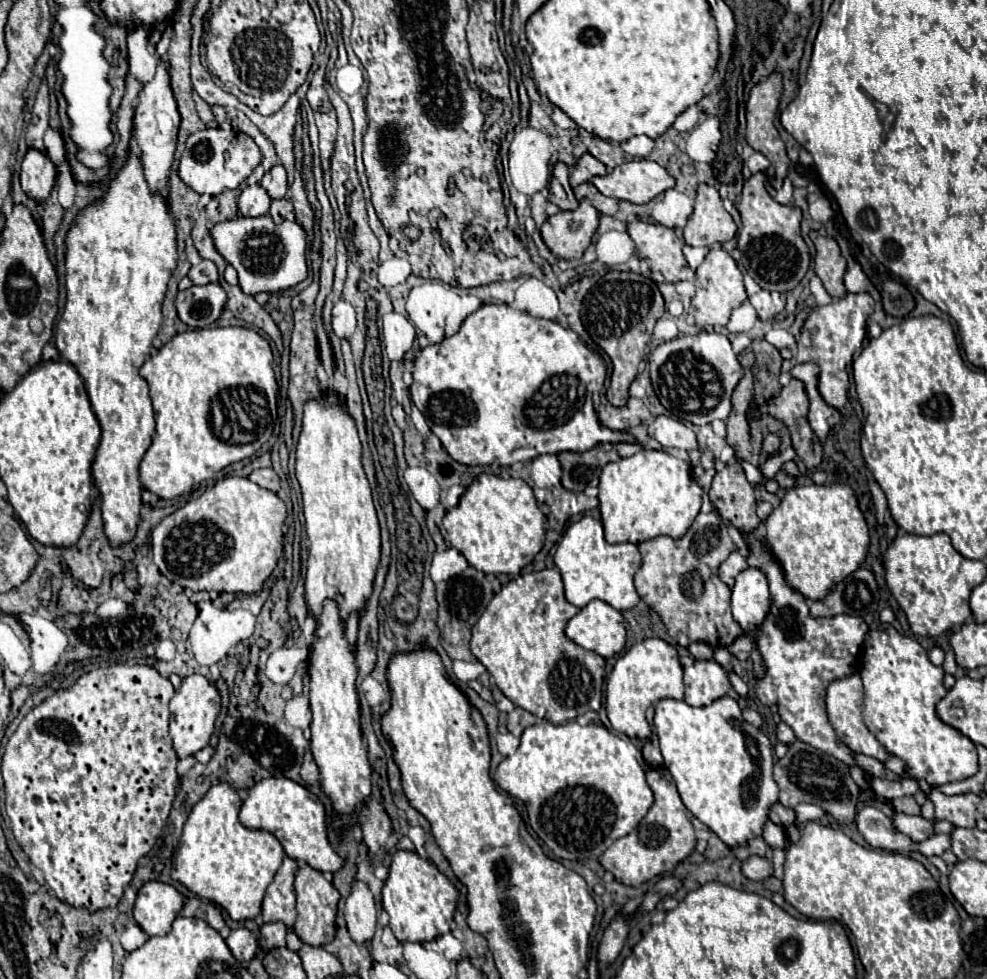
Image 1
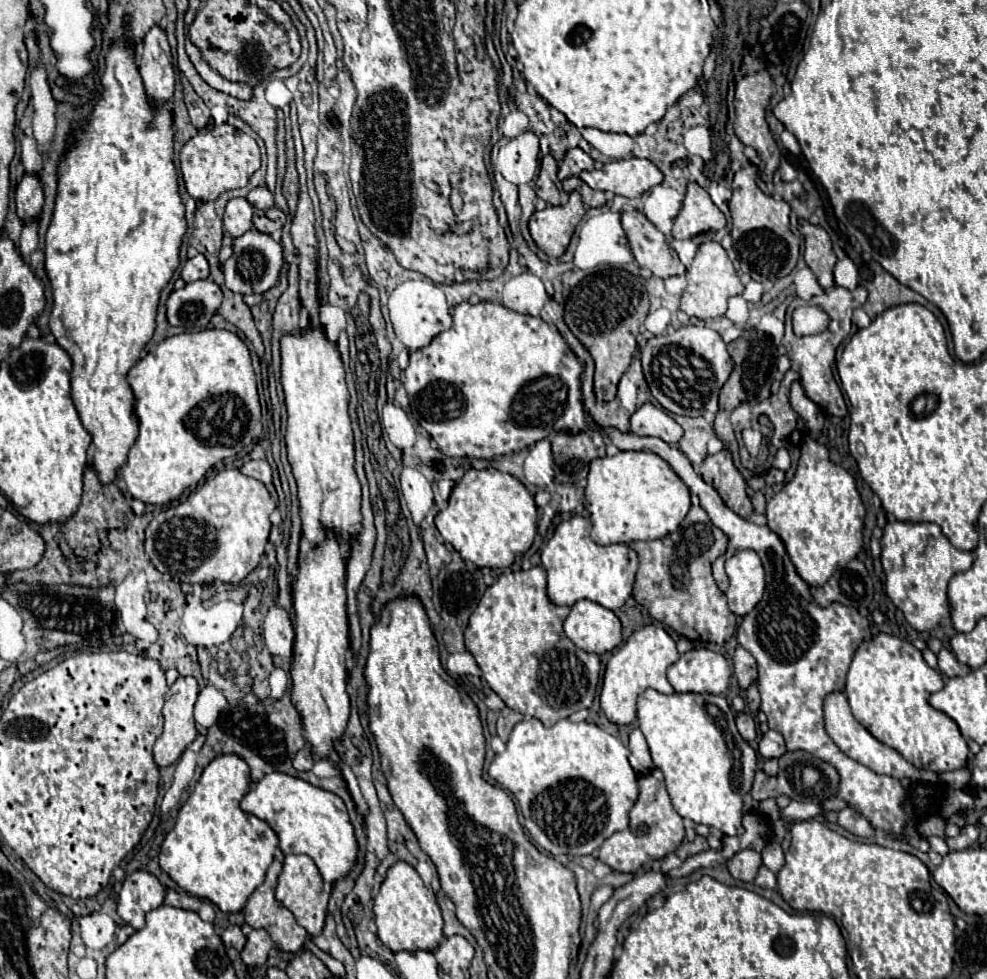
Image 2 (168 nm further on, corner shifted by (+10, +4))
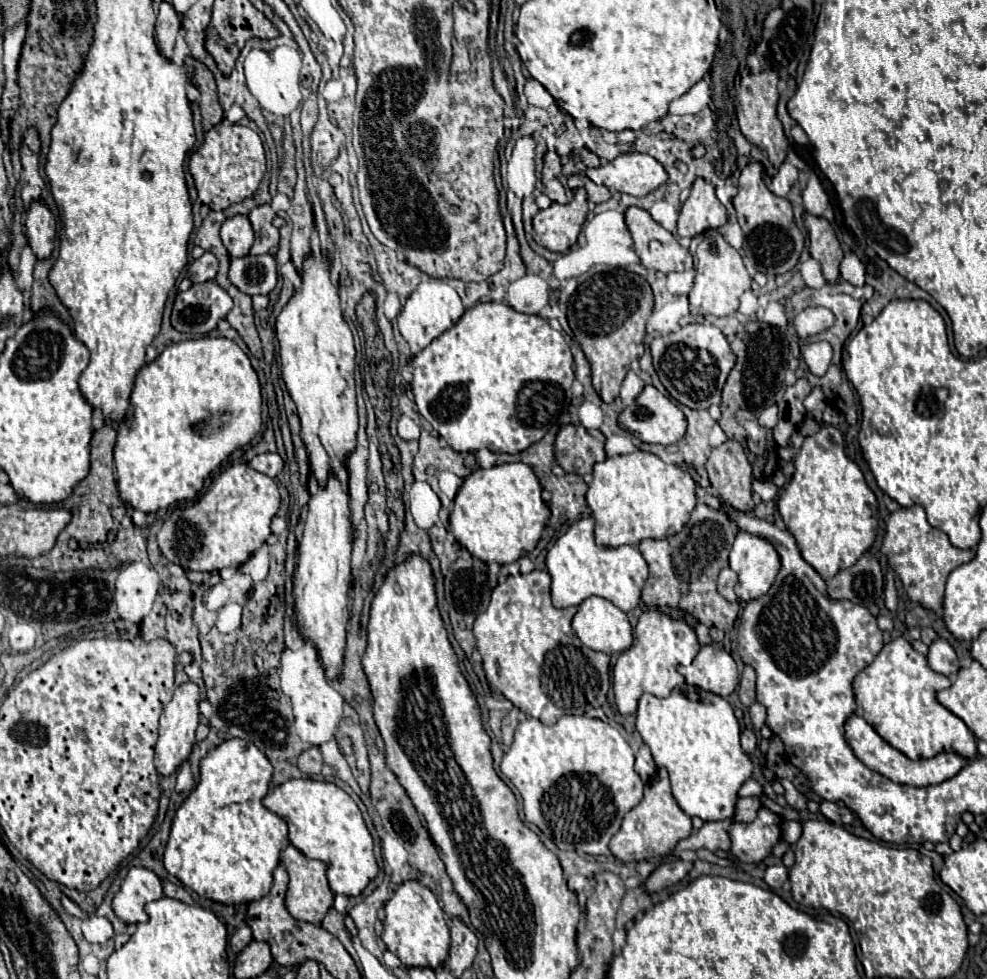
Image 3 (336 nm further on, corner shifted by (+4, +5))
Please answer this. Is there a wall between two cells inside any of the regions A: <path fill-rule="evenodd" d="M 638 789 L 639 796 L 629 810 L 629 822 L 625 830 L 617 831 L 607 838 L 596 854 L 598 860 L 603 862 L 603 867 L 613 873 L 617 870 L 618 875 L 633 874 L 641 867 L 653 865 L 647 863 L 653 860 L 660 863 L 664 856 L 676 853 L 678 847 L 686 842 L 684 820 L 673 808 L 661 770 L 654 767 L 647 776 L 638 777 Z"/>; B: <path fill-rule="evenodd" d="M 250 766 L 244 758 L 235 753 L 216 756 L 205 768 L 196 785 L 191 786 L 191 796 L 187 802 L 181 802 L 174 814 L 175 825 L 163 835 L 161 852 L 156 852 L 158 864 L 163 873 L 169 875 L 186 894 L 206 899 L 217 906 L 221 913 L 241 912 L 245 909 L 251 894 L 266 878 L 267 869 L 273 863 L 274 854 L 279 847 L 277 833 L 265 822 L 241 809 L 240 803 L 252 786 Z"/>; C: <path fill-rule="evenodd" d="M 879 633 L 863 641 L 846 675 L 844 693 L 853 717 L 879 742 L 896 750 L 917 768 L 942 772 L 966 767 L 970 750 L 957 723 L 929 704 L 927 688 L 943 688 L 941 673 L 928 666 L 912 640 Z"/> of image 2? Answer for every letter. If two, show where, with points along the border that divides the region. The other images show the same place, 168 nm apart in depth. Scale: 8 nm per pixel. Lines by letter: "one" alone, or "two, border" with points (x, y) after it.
A: one
B: one
C: one

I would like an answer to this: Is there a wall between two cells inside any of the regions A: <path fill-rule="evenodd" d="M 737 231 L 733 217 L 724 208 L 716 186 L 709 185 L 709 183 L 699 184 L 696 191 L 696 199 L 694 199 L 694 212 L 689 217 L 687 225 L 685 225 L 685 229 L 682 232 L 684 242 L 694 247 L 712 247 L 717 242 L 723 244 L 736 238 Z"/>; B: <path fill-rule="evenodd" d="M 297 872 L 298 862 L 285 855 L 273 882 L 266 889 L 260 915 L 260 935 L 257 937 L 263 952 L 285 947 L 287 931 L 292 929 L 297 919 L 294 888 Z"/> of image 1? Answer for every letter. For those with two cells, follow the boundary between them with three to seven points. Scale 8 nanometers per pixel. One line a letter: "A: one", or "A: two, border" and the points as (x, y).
A: one
B: two, border (261, 923), (281, 921), (289, 929)

